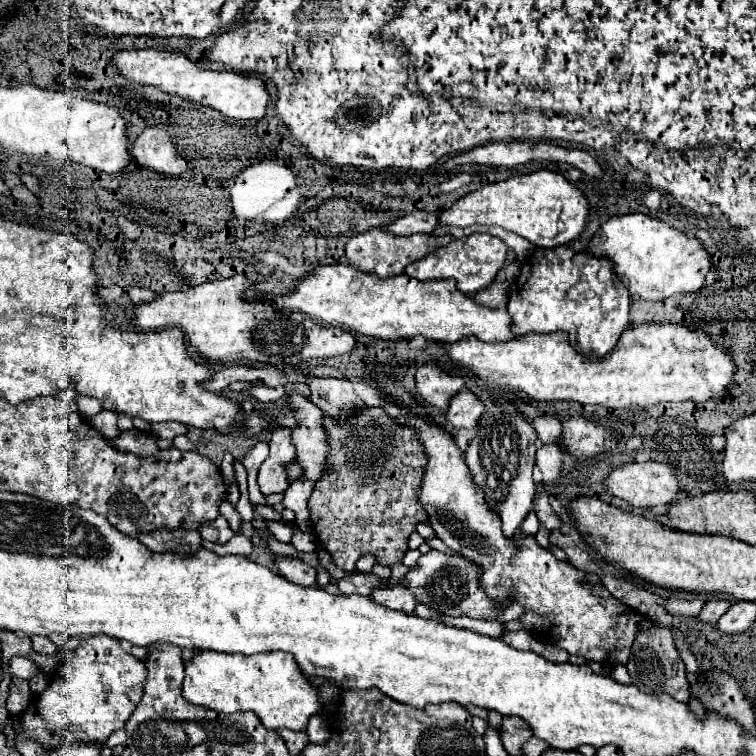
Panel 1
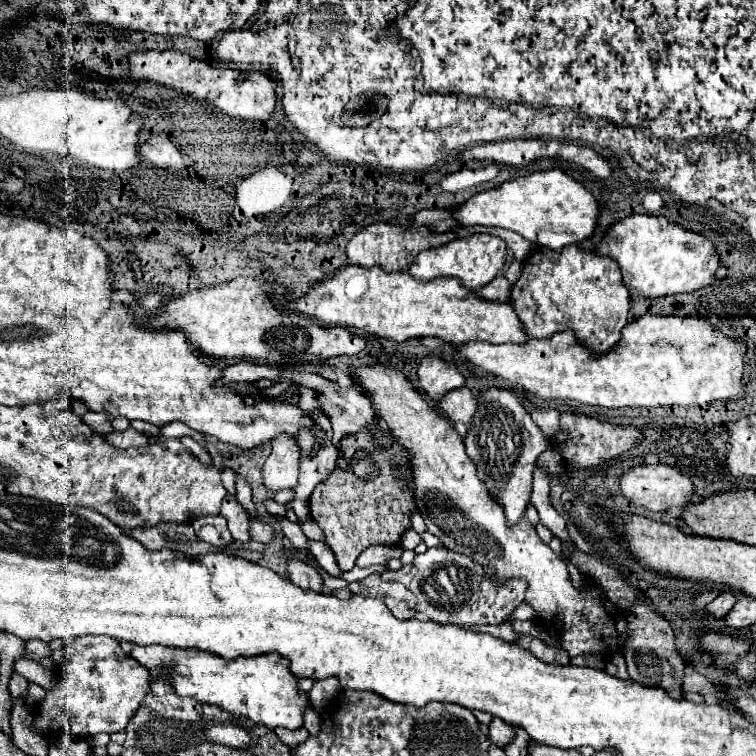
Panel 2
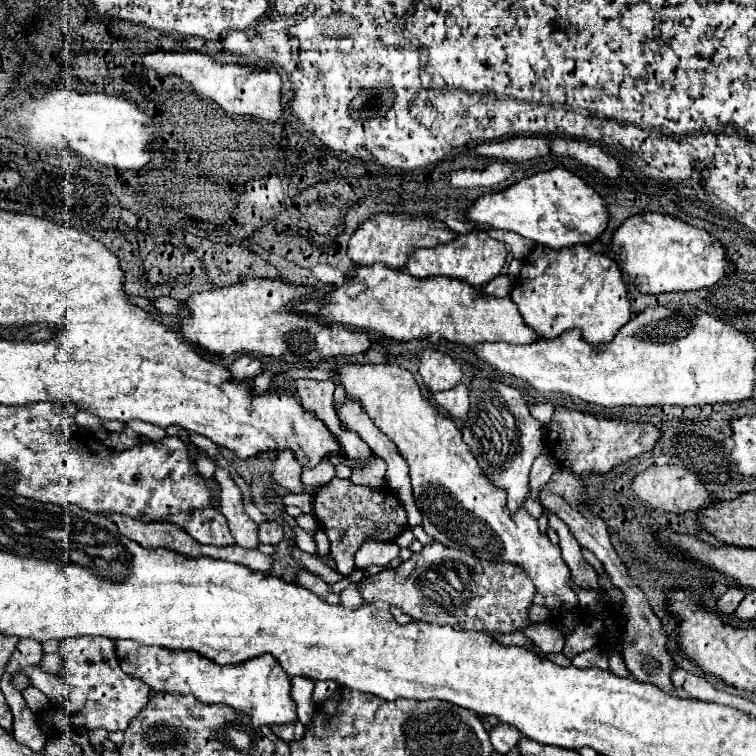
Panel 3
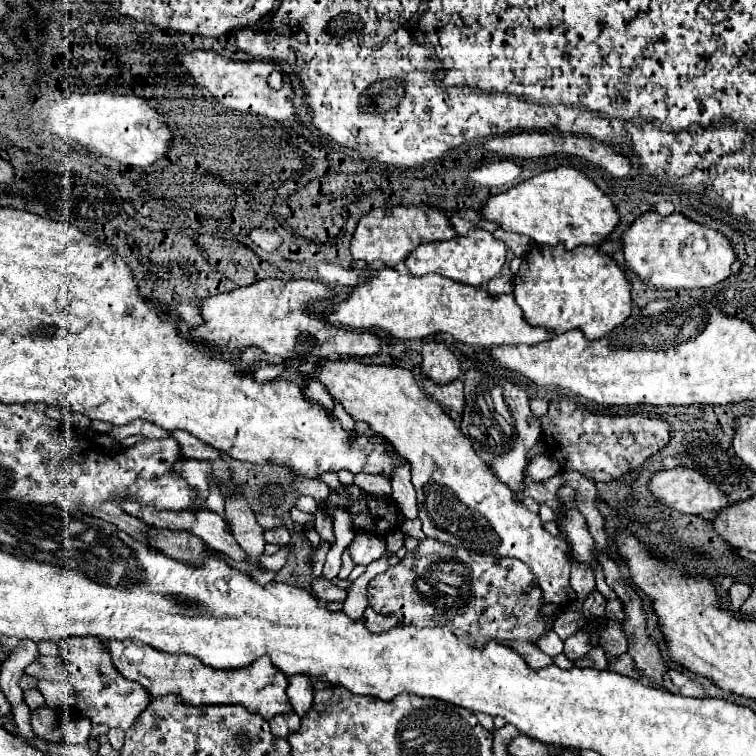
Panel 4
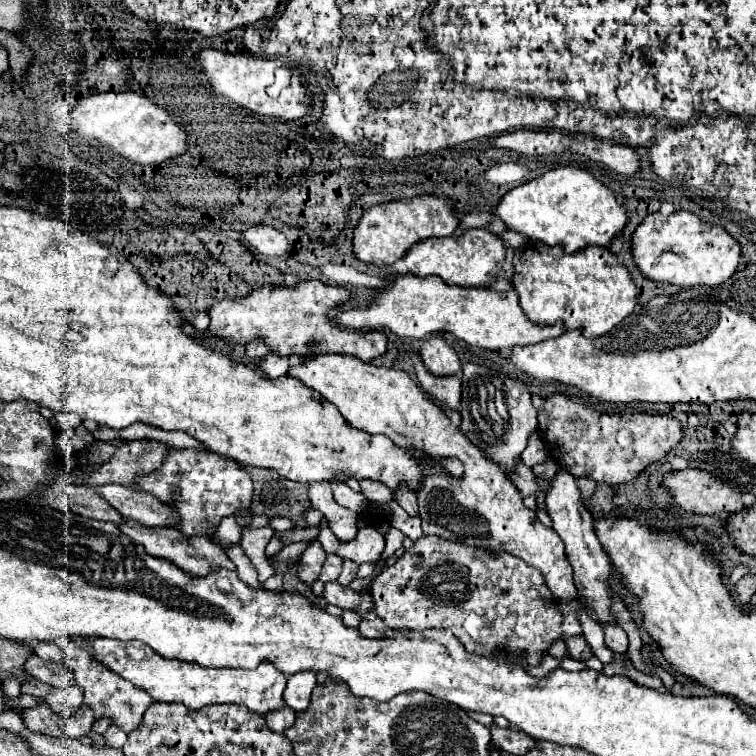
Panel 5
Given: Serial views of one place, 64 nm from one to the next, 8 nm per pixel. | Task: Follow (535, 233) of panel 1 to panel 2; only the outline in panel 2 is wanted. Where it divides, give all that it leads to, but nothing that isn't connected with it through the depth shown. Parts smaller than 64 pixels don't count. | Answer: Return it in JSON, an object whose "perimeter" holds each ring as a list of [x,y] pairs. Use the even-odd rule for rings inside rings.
{"perimeter":[[[544,170],[516,180],[508,180],[498,188],[474,194],[452,212],[452,218],[462,226],[500,226],[518,232],[526,240],[550,250],[562,250],[592,236],[596,228],[598,204],[594,196],[562,170]]]}

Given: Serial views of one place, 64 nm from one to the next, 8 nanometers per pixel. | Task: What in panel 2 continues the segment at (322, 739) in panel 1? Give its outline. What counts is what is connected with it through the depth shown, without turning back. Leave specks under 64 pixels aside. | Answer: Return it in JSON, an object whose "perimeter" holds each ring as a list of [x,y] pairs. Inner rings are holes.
{"perimeter":[[[312,707],[304,712],[304,727],[310,735],[317,735],[319,733],[320,717]]]}

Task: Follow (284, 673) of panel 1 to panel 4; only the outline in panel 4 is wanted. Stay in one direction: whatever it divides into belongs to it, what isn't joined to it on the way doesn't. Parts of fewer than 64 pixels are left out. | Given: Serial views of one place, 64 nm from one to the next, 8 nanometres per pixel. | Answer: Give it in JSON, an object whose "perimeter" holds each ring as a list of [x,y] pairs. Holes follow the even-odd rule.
{"perimeter":[[[110,642],[108,650],[120,674],[142,684],[154,698],[164,694],[178,694],[182,702],[188,702],[192,706],[240,704],[248,712],[260,714],[264,720],[272,720],[276,716],[292,712],[292,704],[286,696],[286,676],[272,664],[268,656],[262,656],[244,668],[216,670],[200,662],[196,656],[168,654],[152,646],[144,646],[142,642]]]}

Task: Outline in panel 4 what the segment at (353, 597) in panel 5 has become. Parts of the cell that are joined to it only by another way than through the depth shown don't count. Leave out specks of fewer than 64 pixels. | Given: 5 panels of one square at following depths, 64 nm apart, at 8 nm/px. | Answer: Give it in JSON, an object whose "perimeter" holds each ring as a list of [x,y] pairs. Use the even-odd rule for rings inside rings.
{"perimeter":[[[314,578],[312,580],[312,592],[320,598],[320,600],[326,600],[326,602],[342,602],[346,598],[346,590],[334,586],[330,580],[326,578]]]}

